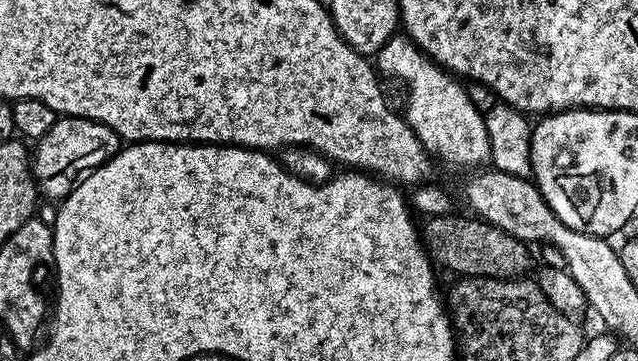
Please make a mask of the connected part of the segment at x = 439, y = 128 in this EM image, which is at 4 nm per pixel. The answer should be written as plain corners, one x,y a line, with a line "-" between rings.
396,33
381,48
377,56
377,67
384,76
392,75
407,86
405,118
428,155
470,169
482,168
490,160
489,133
484,112
477,110
473,101
469,101
466,86
450,71
432,62
406,34

